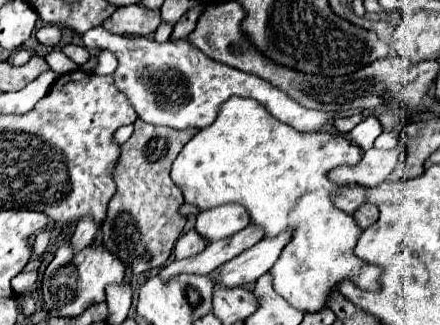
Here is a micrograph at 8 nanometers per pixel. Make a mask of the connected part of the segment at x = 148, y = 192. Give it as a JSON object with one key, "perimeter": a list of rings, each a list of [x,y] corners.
{"perimeter":[[[135,120],[133,136],[121,146],[121,156],[113,168],[113,180],[117,184],[115,196],[107,204],[107,218],[101,226],[103,246],[127,262],[135,274],[163,266],[173,250],[173,244],[181,236],[185,218],[177,212],[183,202],[183,192],[171,180],[171,164],[181,148],[199,132],[197,128],[173,130],[165,126],[151,126],[143,120]]]}

